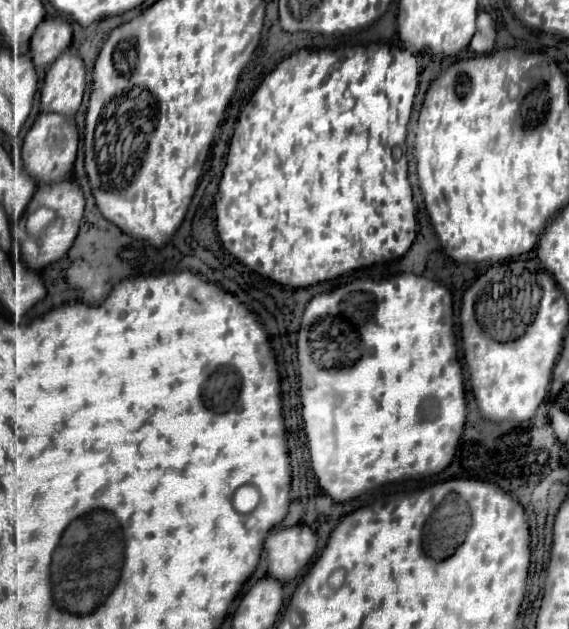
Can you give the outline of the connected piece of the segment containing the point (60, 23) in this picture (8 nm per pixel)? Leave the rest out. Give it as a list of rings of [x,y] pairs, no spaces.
[[[61,18],[43,20],[31,38],[35,68],[51,66],[71,46],[71,26]]]

